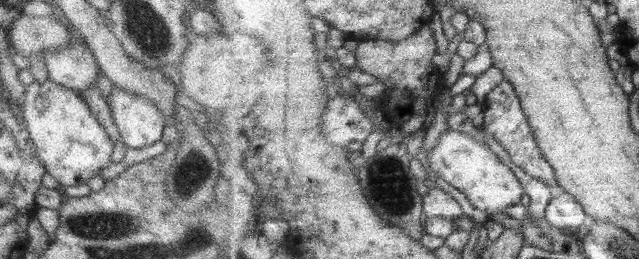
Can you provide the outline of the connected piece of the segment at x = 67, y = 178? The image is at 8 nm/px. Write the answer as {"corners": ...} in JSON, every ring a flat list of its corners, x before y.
{"corners":[[50,79,43,83,34,80,26,87,18,109,24,115,34,153,45,172,64,187,87,184,112,163,114,143,79,91,63,87]]}

